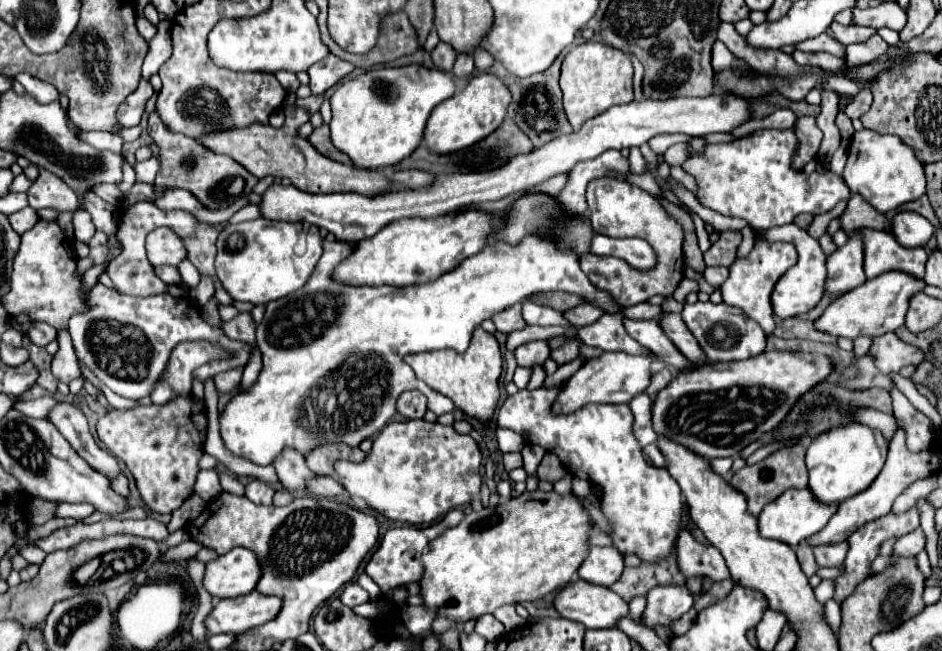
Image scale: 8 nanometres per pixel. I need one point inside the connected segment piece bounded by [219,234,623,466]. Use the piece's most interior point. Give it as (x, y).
(351, 339)

